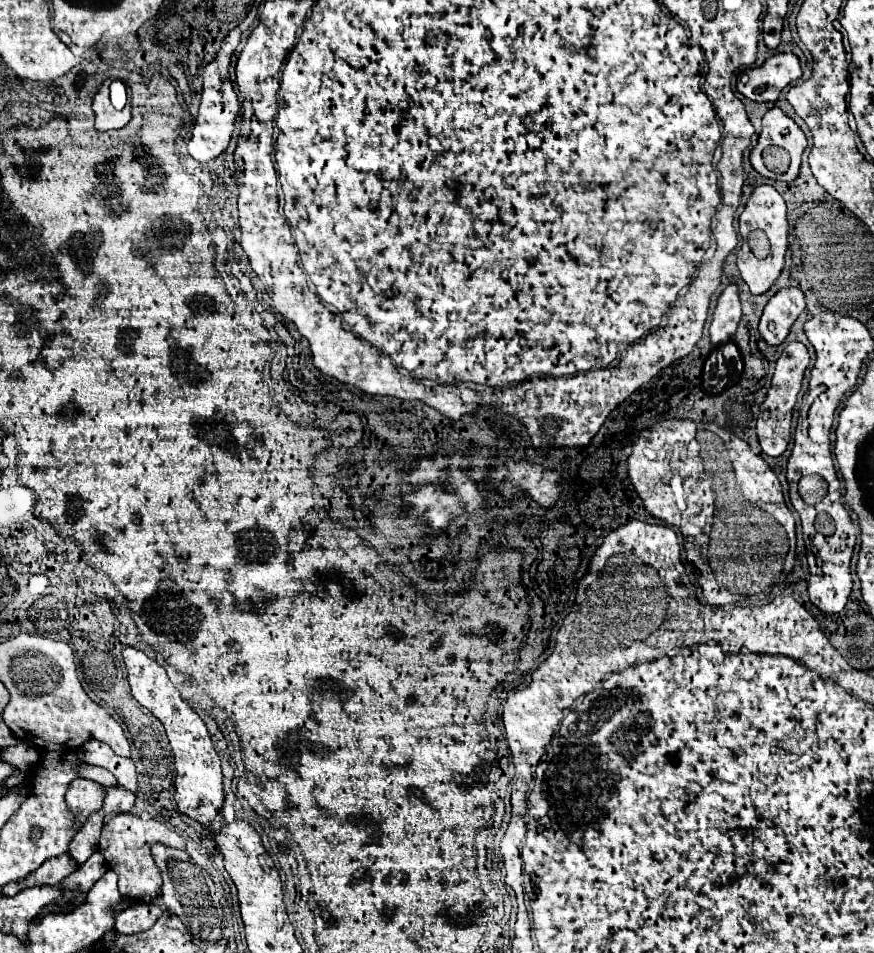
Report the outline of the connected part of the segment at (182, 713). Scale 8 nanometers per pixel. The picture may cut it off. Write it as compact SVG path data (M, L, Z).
M124 647L122 657L126 663L128 683L132 687L134 699L162 721L168 741L174 743L174 765L176 765L174 785L176 785L176 803L180 813L188 815L200 825L210 825L212 819L218 815L220 807L224 805L224 787L222 787L220 757L214 751L204 721L182 701L180 693L170 683L164 667L160 667L154 659L146 657L146 653L134 647Z

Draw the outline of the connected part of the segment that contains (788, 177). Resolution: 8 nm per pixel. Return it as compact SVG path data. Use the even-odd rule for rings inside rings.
M772 107L768 109L768 113L762 119L762 133L758 137L756 147L750 151L750 163L752 167L768 177L768 179L778 179L778 181L794 181L798 177L798 169L800 169L800 157L806 149L806 135L804 131L794 123L794 119L790 119L782 109ZM768 145L780 145L790 153L790 167L786 173L772 173L764 167L762 163L762 149Z

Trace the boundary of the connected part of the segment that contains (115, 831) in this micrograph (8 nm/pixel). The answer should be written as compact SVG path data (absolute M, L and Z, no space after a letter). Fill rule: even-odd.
M118 813L102 827L102 837L98 843L98 851L104 855L108 867L120 877L118 889L122 895L128 895L130 899L146 899L152 903L158 897L158 891L162 887L162 877L156 861L152 859L152 845L162 843L172 849L186 851L186 841L176 833L170 831L166 825L154 819L140 819L134 813Z

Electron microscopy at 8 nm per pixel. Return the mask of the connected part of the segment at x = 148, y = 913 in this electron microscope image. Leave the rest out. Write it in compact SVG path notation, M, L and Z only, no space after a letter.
M124 897L124 907L120 907L120 909L124 909L124 911L120 911L116 915L116 927L114 929L120 933L126 933L126 935L150 929L156 923L156 919L164 913L160 909L160 905L134 905L134 907L130 907L128 897Z

